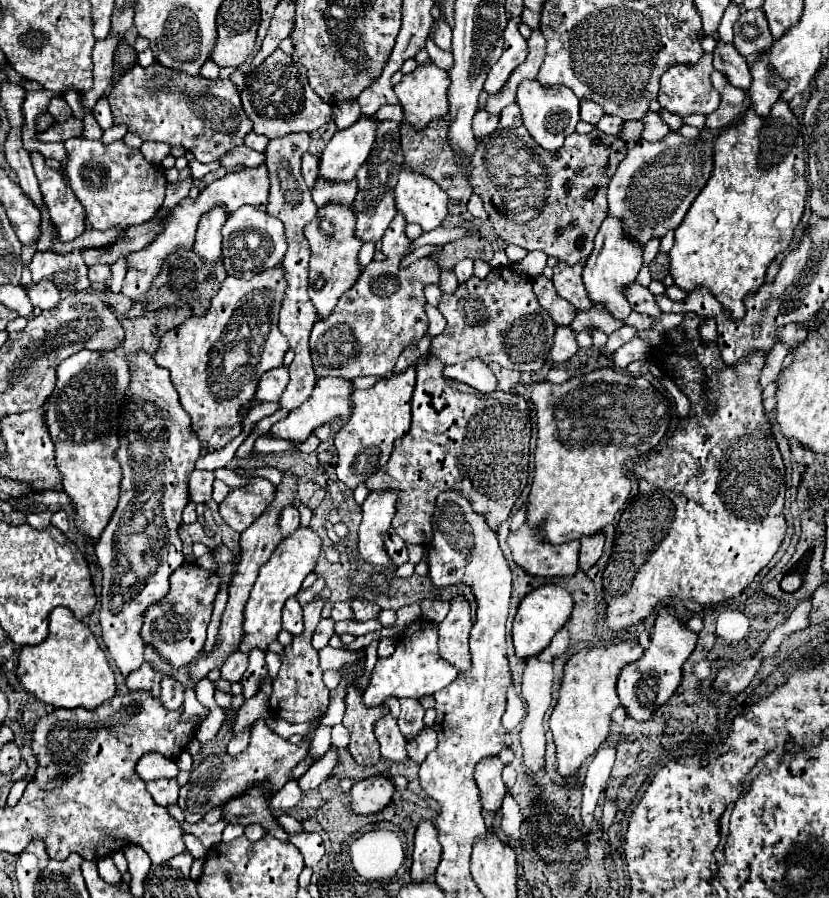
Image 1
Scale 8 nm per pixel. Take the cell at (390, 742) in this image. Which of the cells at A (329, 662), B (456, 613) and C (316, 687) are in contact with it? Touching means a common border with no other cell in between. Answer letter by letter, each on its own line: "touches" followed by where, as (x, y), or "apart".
A: apart
B: apart
C: apart

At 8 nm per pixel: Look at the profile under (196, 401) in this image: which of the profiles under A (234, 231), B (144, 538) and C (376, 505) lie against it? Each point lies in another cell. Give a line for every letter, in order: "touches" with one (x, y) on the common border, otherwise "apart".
A: touches (254, 275)
B: touches (178, 398)
C: apart

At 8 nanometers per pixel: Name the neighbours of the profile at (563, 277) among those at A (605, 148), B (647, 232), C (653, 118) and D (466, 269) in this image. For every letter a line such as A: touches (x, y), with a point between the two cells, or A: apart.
A: touches (572, 264)
B: apart
C: apart
D: apart

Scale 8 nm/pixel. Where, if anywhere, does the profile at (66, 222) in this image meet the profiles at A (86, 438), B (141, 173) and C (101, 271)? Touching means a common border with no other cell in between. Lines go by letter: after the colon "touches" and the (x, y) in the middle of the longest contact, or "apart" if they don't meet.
A: apart
B: touches (78, 200)
C: apart

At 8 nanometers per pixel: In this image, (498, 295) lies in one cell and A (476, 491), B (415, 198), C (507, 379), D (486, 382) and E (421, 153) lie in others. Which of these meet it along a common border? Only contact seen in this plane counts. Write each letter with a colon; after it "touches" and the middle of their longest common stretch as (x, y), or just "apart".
A: touches (437, 359)
B: apart
C: touches (504, 367)
D: touches (467, 359)
E: apart

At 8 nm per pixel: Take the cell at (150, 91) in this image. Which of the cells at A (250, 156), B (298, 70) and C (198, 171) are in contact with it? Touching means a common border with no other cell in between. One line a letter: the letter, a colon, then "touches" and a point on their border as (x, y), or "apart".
A: touches (230, 149)
B: touches (245, 112)
C: touches (207, 162)

